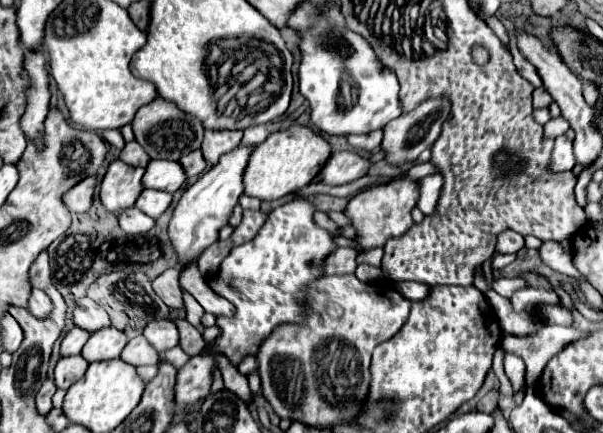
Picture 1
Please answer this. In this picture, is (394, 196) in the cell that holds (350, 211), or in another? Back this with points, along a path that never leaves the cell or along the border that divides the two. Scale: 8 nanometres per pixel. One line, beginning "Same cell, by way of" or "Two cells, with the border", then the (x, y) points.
Same cell, by way of (372, 208)

